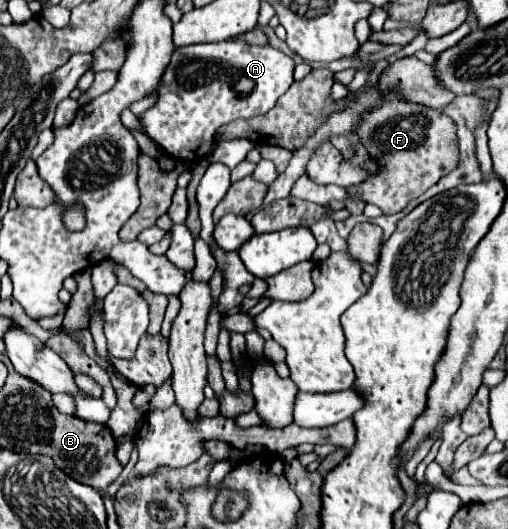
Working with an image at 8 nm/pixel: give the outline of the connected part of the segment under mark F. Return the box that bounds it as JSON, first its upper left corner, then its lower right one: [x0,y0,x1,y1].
[349,93,459,215]

